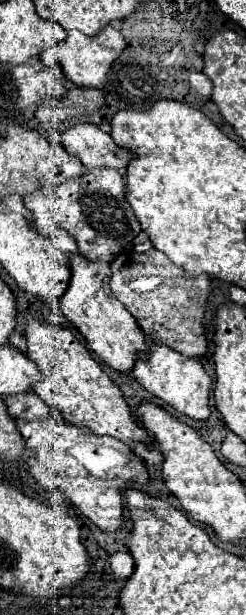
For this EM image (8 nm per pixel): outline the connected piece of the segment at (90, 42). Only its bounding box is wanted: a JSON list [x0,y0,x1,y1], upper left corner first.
[40,26,125,90]

